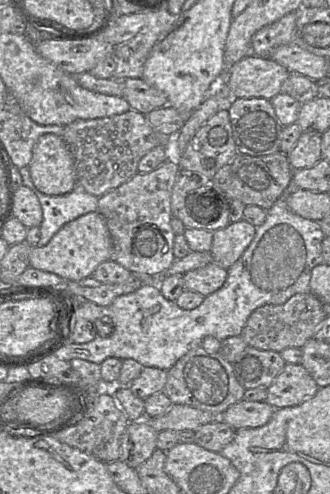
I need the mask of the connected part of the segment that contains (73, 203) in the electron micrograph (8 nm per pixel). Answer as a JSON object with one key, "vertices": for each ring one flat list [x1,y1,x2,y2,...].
{"vertices":[[19,168,23,186,31,189,42,207,43,218,40,227,38,246,45,246,50,239,68,222,90,212,98,210,96,197,86,192,81,186,63,195,45,195,32,182,29,168]]}

